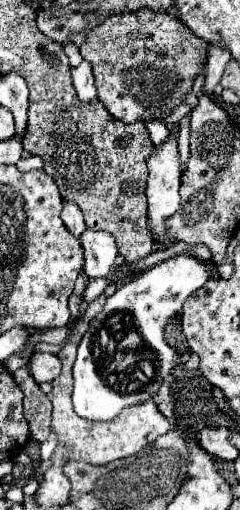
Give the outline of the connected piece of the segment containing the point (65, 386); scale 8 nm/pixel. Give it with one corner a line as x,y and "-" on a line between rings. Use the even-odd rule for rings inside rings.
99,295
95,301
89,303
87,311
75,321
65,347
57,355
61,359
61,363
63,363
61,375
53,379
53,391
47,395
49,401
53,403
51,429
57,433
57,441
61,445
69,447
67,459
69,461
85,461
85,463
91,463
91,465
105,465
105,463
111,463
115,459
123,459
123,457
135,455
145,445
153,443
157,437
165,435
171,429
169,419
157,409
157,405
151,399
141,403
141,405
127,407
125,411
121,411
121,415
117,419
113,419
113,423
89,423
87,419
81,419
79,415
75,415
73,405
71,405
71,379
73,379
71,369
73,369
73,361
77,357
77,345
79,345
81,337
85,335
89,321
103,309
103,305
105,305
105,295

